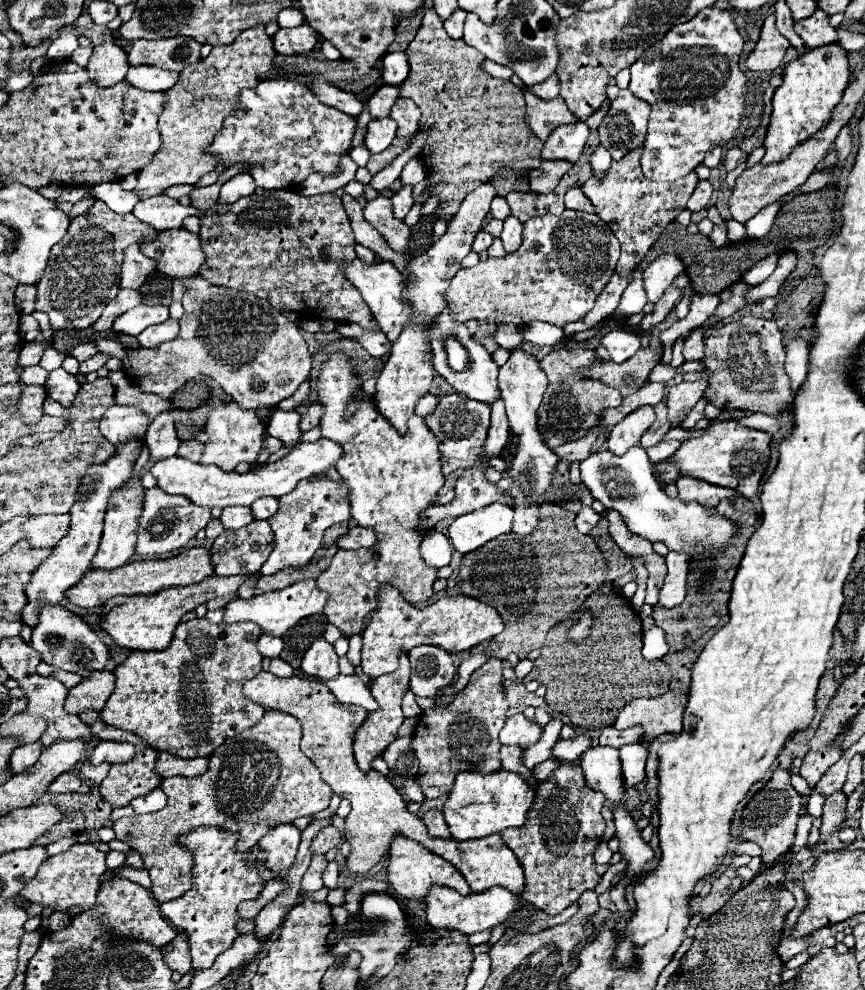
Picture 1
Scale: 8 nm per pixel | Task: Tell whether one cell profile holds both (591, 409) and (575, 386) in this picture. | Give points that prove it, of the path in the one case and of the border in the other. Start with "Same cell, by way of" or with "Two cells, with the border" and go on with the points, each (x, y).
Same cell, by way of (589, 396)

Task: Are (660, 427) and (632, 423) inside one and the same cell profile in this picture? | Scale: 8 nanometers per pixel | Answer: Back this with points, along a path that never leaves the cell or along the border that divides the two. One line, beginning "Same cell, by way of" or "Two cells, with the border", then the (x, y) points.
Two cells, with the border (639, 445), (639, 440), (641, 439), (641, 436), (653, 425), (653, 422), (655, 422), (656, 420), (656, 412), (654, 407)

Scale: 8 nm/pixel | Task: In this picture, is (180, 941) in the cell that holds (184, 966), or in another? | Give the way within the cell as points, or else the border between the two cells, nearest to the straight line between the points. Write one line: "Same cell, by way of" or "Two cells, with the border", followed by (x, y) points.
Same cell, by way of (183, 954)

